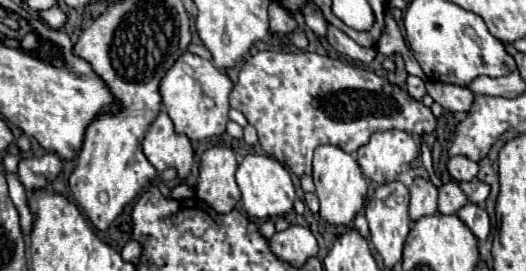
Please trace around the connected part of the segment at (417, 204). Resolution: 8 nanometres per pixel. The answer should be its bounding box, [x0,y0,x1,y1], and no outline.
[410,178,438,222]

